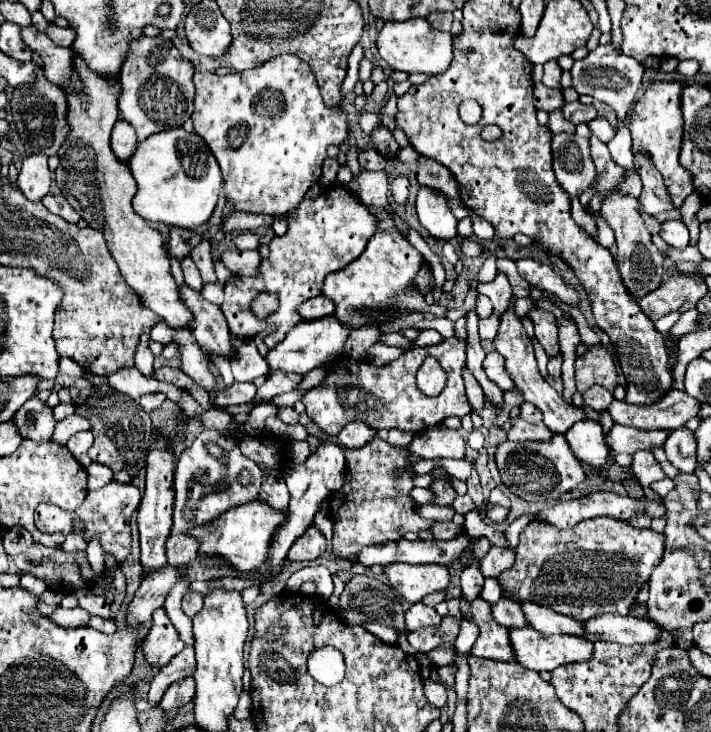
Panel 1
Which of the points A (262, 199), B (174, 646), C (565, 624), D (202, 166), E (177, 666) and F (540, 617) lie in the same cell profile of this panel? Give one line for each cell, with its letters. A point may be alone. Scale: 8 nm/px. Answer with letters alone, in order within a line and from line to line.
A
B
C F
D
E

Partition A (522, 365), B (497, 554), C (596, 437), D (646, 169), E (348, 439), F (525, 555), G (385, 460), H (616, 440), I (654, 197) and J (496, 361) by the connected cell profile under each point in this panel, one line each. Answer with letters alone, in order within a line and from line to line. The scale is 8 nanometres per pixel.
A
B
C
D I
E
F
G
H
J

